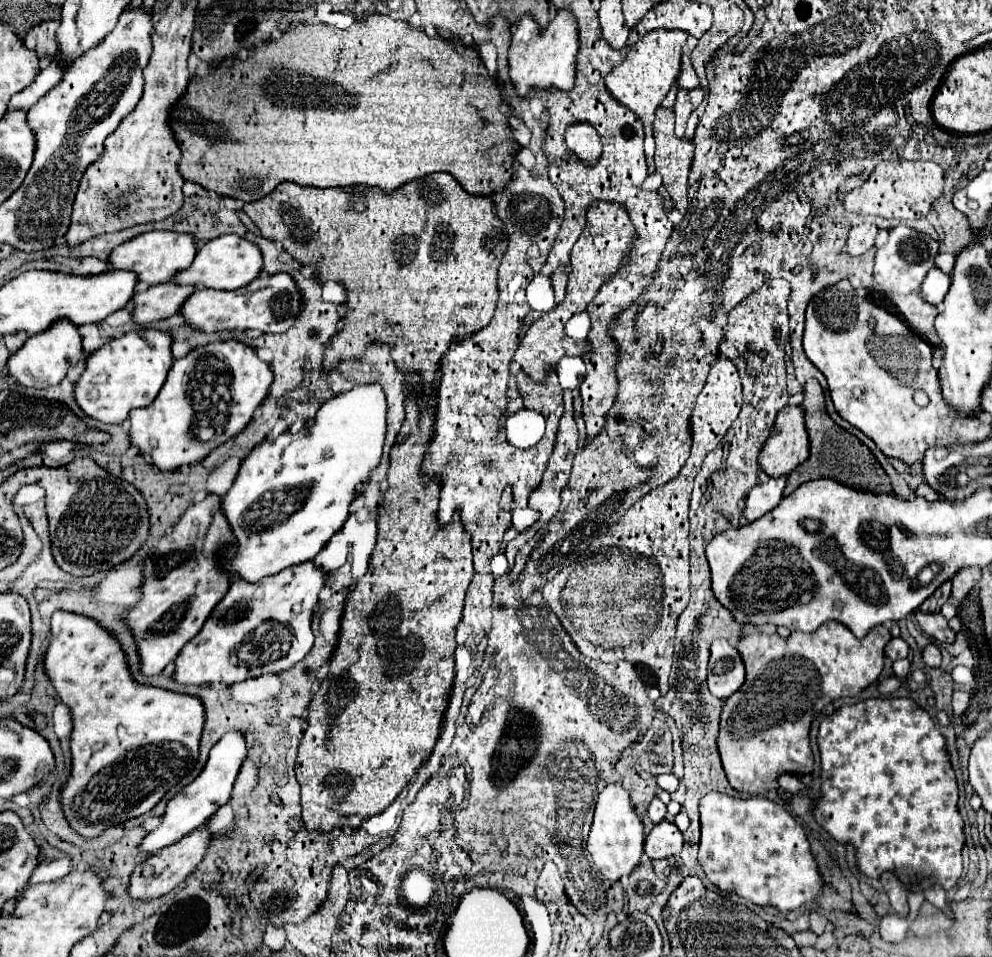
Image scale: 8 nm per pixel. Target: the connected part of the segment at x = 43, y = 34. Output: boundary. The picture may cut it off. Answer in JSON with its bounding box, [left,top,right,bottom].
[25,20,59,58]

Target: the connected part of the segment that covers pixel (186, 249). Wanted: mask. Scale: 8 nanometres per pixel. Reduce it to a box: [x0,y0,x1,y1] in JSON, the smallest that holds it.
[109,230,197,284]

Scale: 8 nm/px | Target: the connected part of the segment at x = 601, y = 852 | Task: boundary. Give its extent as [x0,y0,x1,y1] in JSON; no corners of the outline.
[587,784,645,882]

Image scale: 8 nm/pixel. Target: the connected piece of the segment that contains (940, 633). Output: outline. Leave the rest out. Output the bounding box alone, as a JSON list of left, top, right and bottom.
[915,612,955,644]

